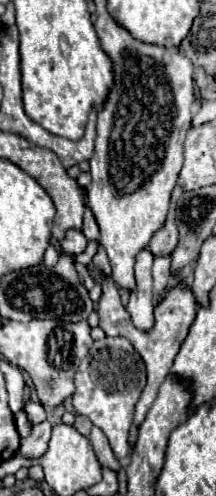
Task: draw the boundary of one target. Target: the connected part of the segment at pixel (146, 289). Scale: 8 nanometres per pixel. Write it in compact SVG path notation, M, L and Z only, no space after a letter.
M144 247L136 255L134 263L134 277L136 277L136 287L130 291L130 301L126 305L132 321L140 329L152 327L152 251L150 247Z

